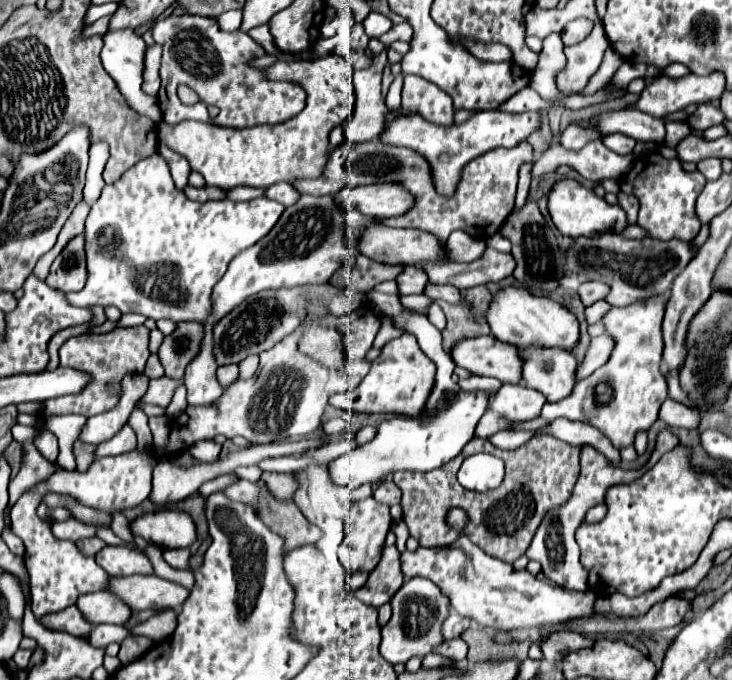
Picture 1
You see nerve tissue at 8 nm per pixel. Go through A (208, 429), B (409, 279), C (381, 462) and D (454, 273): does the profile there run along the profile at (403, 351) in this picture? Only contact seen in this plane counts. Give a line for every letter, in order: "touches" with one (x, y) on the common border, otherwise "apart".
A: touches (367, 372)
B: apart
C: touches (434, 381)
D: apart

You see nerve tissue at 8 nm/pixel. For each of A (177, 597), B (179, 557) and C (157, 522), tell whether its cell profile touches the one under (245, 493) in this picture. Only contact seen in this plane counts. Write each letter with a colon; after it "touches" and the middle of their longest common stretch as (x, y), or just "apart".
A: apart
B: apart
C: apart

